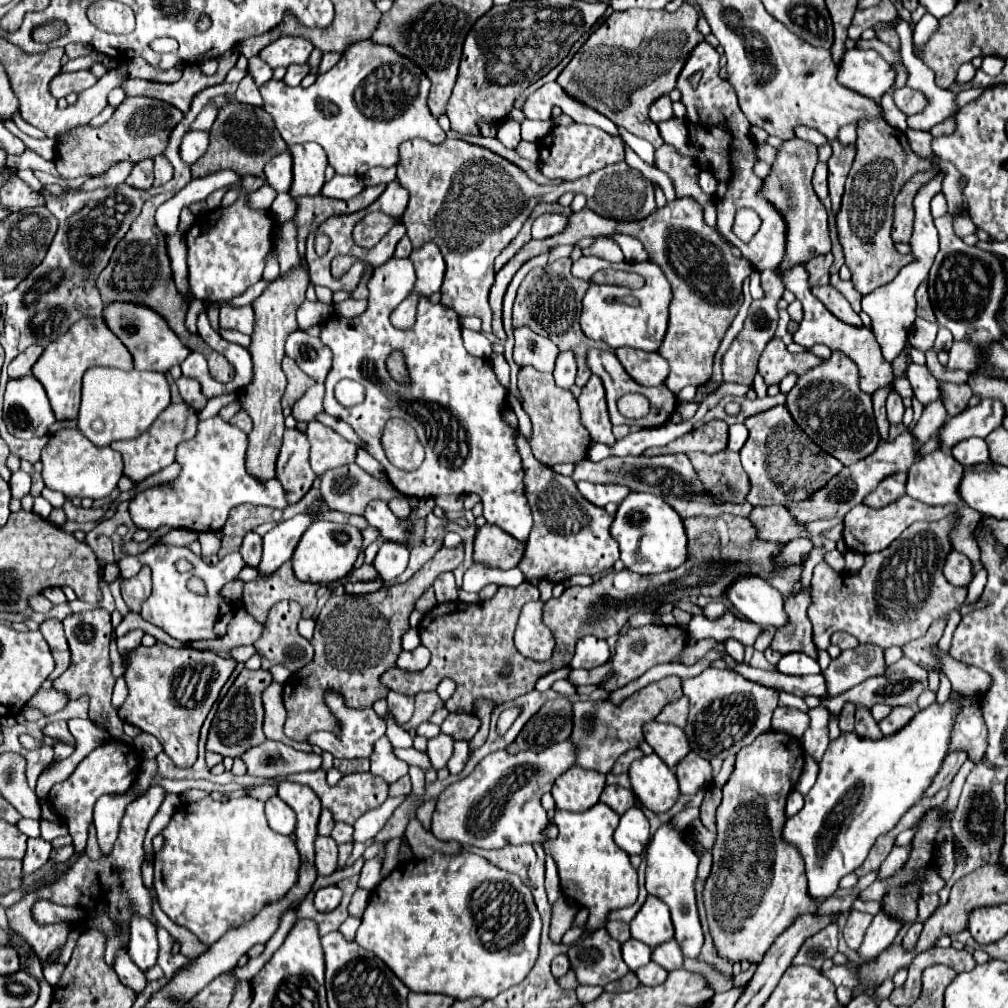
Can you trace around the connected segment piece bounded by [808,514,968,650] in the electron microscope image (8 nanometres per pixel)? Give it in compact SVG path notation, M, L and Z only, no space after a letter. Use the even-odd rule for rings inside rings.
M950 514L938 522L914 522L886 550L868 554L864 568L858 574L844 574L844 572L838 574L826 562L818 564L814 570L814 578L812 578L812 592L810 592L812 604L808 608L808 618L814 628L816 648L826 650L830 646L830 636L838 630L852 634L862 644L876 644L882 648L904 646L910 640L922 638L932 622L960 608L968 592L964 588L952 586L942 574L944 560L948 552L952 550L948 534L954 522L956 522L956 514Z

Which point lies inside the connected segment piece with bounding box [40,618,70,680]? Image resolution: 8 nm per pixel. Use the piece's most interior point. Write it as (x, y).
(52, 630)

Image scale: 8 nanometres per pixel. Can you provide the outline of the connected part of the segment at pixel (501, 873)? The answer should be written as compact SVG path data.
M460 852L460 854L434 854L430 858L412 858L408 862L402 862L398 864L370 894L370 900L368 900L368 906L364 910L364 916L362 916L362 924L358 928L358 934L356 934L356 942L360 946L364 946L364 950L370 950L374 952L382 962L386 962L386 966L412 990L412 992L432 992L432 994L446 994L446 996L452 996L456 1000L468 1000L472 996L482 996L486 1000L492 1000L496 998L500 992L520 984L528 972L532 970L536 958L538 958L538 946L540 946L540 930L542 930L542 920L540 920L540 914L536 910L536 904L534 904L534 898L532 898L532 892L530 888L518 878L514 876L512 872L506 872L494 864L490 864L486 858L482 856L476 856L472 852Z

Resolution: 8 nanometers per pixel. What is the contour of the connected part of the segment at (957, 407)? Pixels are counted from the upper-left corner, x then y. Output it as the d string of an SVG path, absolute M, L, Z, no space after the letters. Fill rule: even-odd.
M944 382L942 390L944 390L944 404L948 410L948 416L960 414L960 410L964 410L968 406L968 400L972 398L972 390L968 384Z

